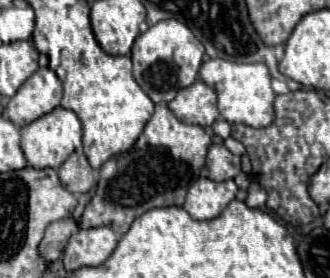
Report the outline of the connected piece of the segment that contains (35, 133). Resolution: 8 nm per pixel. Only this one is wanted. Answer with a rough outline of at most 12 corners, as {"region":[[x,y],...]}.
{"region":[[63,107],[21,129],[35,169],[59,167],[81,145],[81,121]]}

